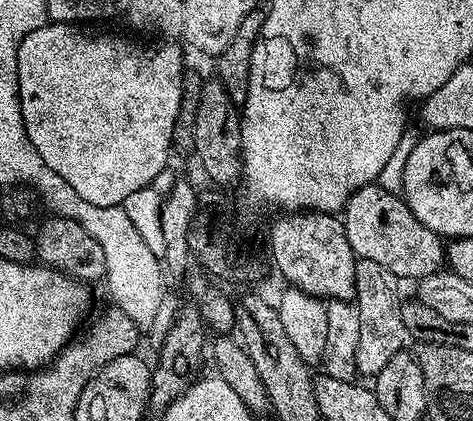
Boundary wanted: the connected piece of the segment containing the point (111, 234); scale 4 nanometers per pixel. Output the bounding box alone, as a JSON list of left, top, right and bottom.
[27,162,166,330]

